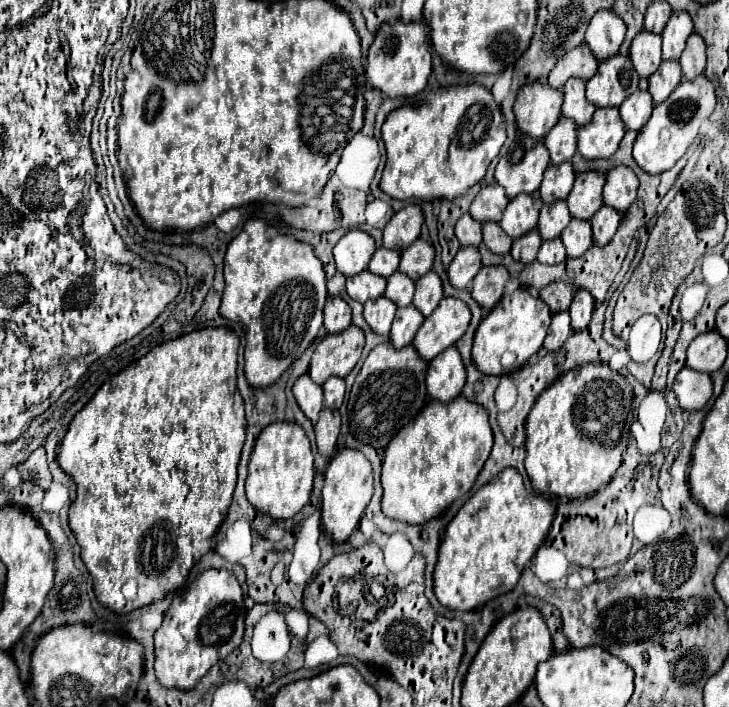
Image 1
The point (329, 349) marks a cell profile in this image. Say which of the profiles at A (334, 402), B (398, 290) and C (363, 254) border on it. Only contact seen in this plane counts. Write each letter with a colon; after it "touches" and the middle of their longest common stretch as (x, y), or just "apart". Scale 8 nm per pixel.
A: touches (332, 376)
B: apart
C: apart

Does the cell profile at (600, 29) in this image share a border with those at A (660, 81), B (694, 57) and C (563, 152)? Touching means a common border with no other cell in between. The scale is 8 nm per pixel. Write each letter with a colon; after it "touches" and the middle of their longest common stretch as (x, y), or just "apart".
A: apart
B: apart
C: apart

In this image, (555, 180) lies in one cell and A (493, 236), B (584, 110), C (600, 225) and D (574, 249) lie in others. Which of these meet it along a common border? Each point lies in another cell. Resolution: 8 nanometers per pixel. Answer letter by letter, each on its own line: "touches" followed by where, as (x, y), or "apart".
A: apart
B: apart
C: apart
D: apart

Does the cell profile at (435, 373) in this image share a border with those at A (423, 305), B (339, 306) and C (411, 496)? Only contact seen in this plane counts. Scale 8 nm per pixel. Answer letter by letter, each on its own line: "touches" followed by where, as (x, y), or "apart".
A: apart
B: apart
C: touches (445, 402)

